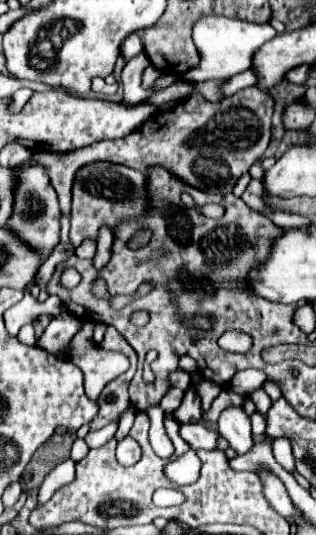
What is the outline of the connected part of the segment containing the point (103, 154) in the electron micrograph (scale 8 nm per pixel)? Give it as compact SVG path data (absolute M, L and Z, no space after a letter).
M247 87L215 103L207 101L201 95L191 95L185 101L181 101L175 109L159 111L157 115L151 115L147 123L143 123L127 137L93 143L73 153L51 153L51 151L35 153L33 159L49 169L51 185L59 195L59 203L63 205L63 215L60 219L61 243L55 247L55 251L49 255L49 259L41 265L41 269L35 275L35 283L43 289L37 301L41 303L47 299L45 287L55 265L75 253L75 247L69 241L70 218L66 215L71 213L71 183L79 167L93 161L121 163L137 171L145 171L151 165L163 165L169 171L177 173L177 177L181 177L191 187L197 187L201 191L211 191L211 193L231 193L235 181L243 173L247 173L249 167L257 159L261 159L263 151L267 149L271 139L273 109L275 109L273 95L257 87Z

